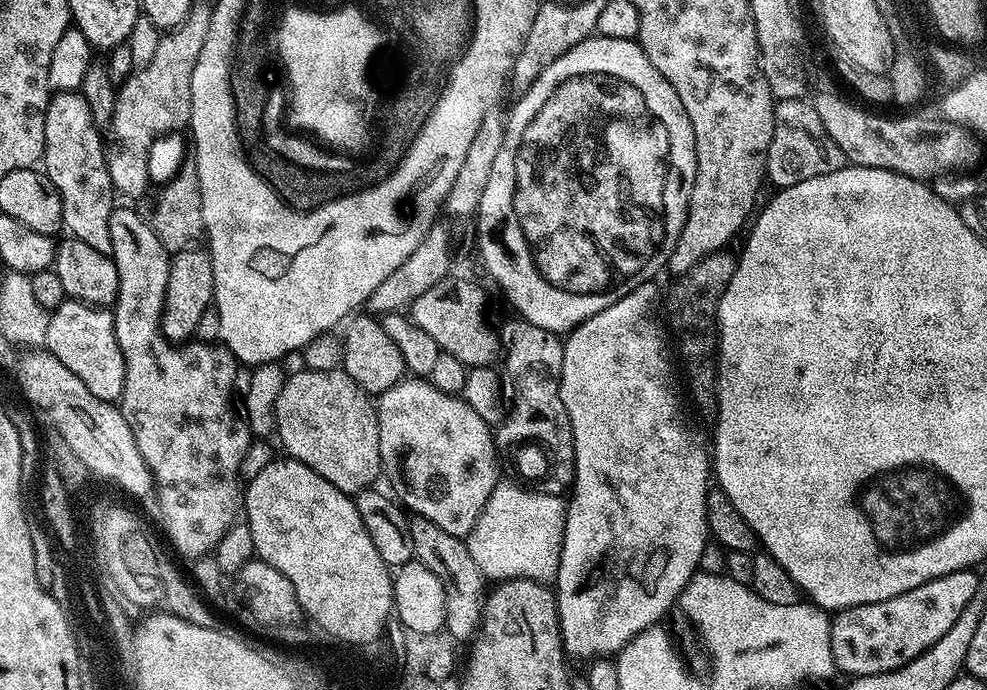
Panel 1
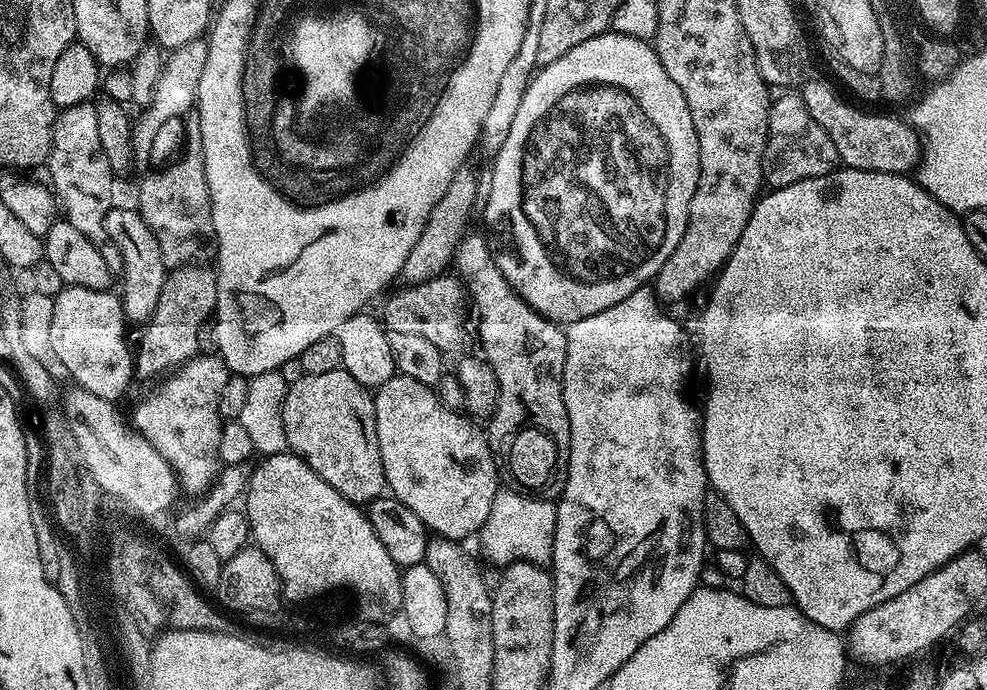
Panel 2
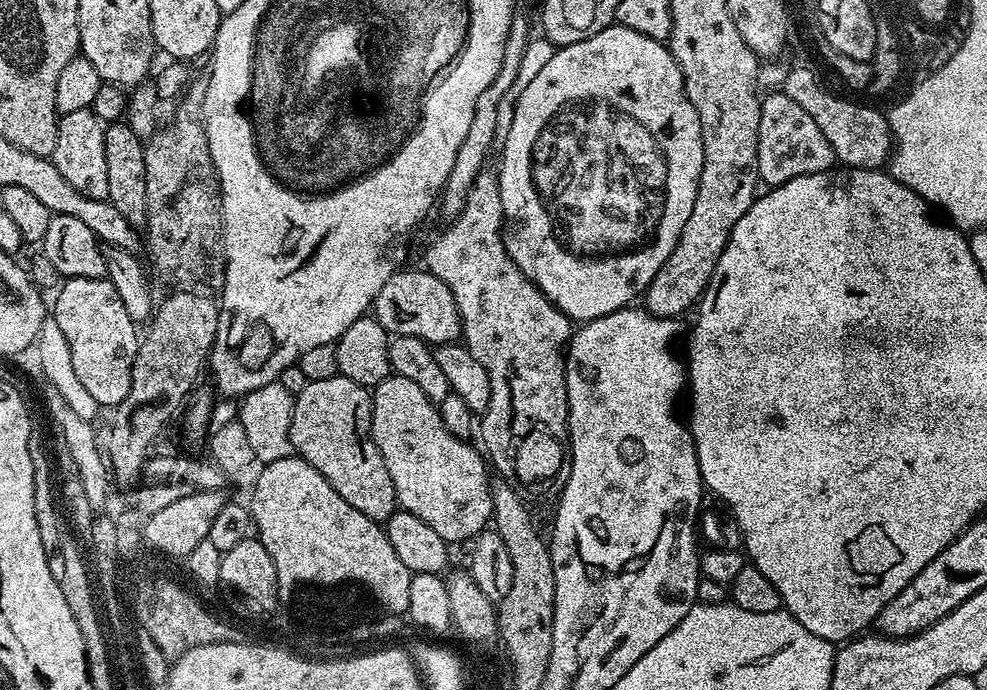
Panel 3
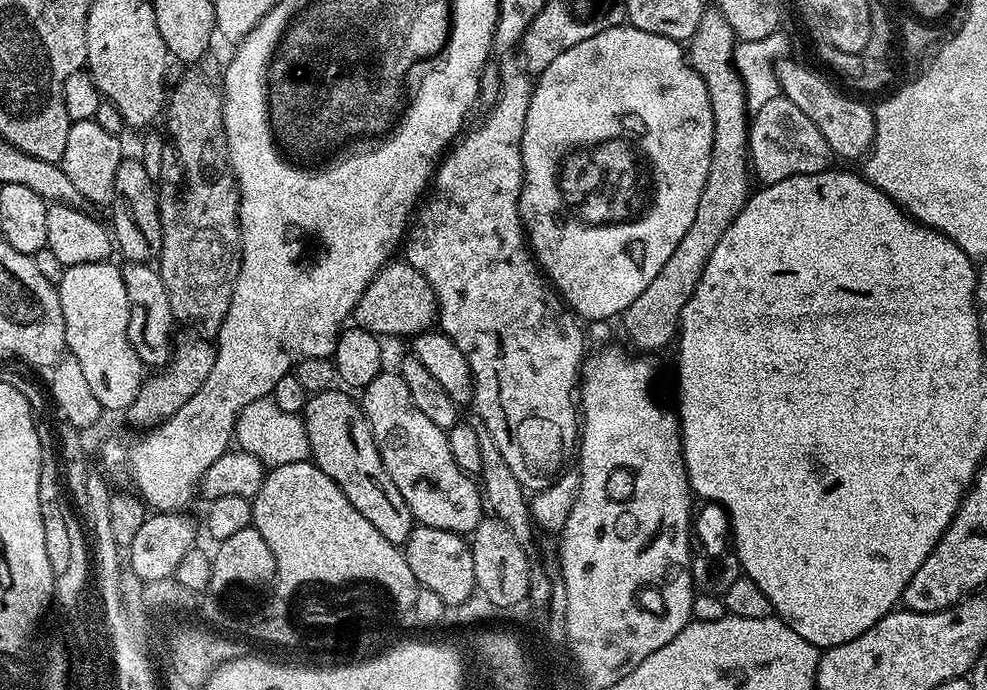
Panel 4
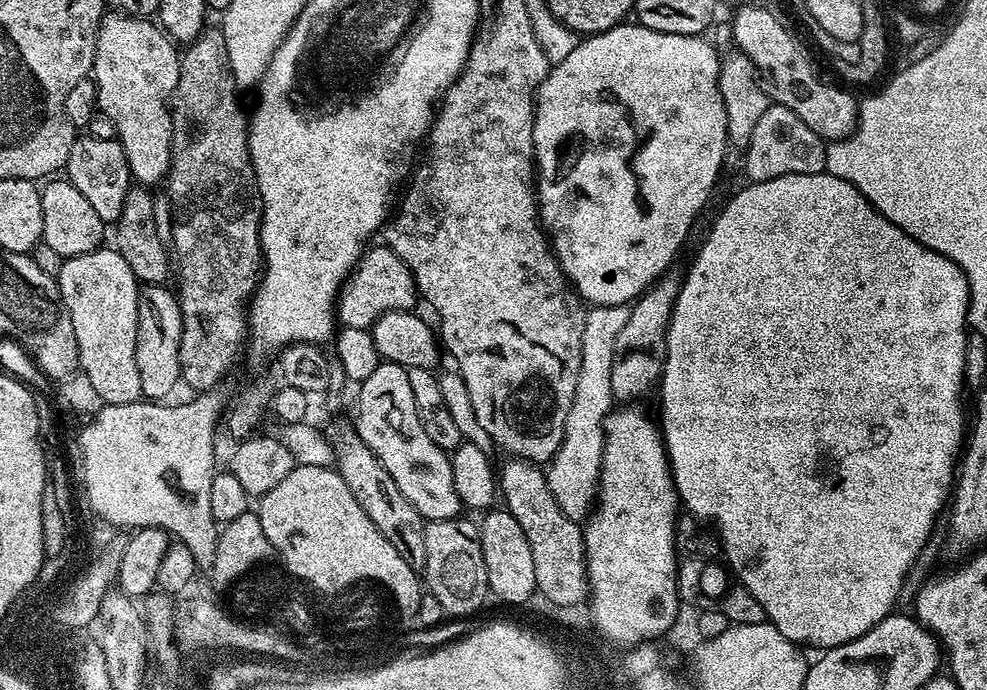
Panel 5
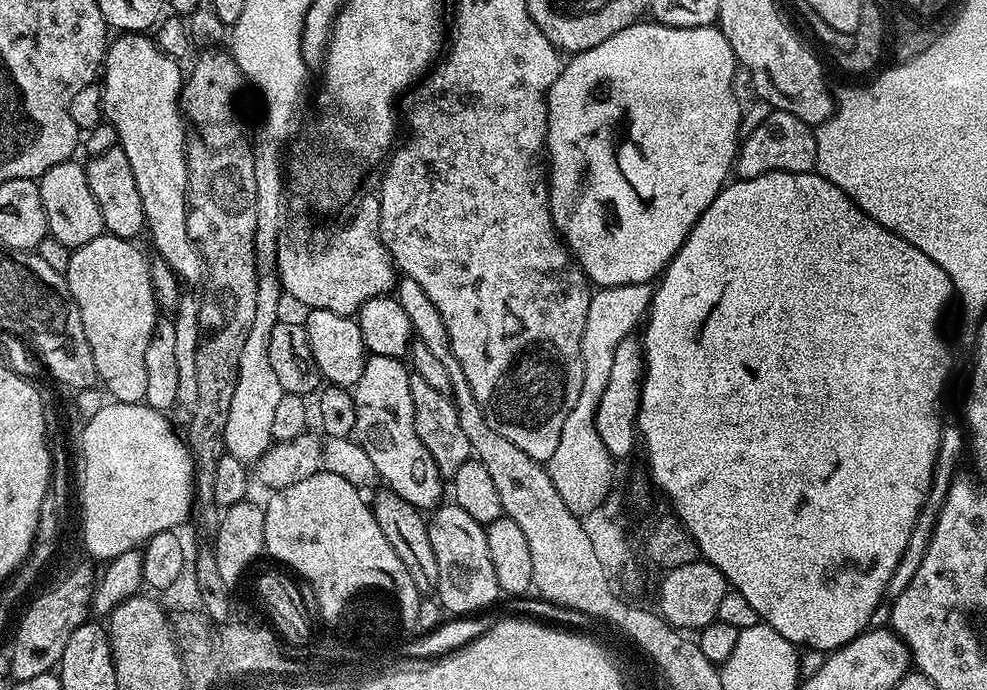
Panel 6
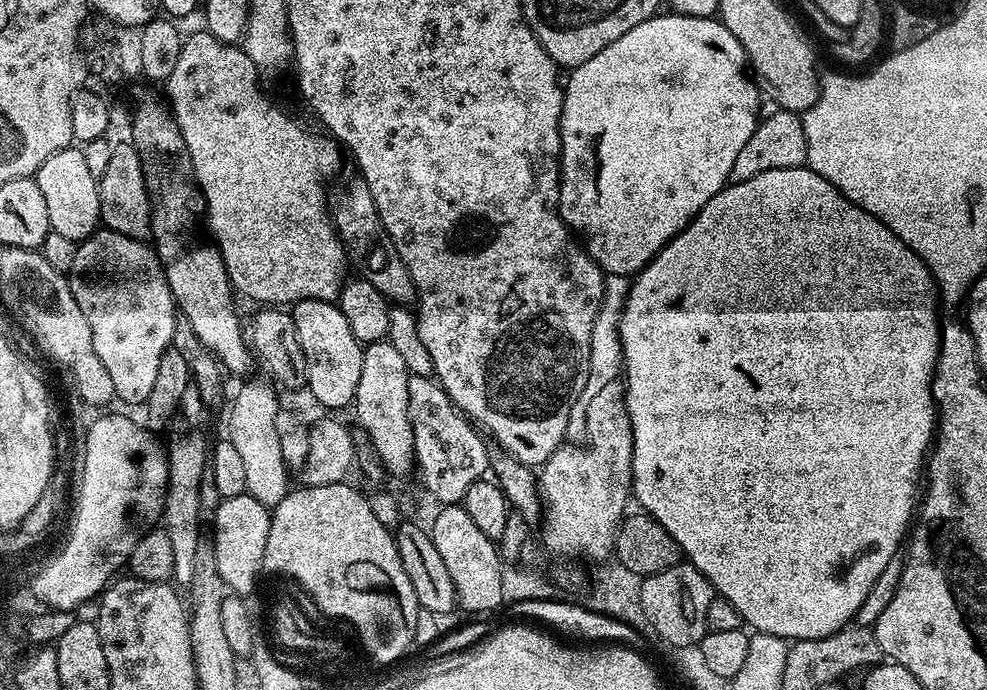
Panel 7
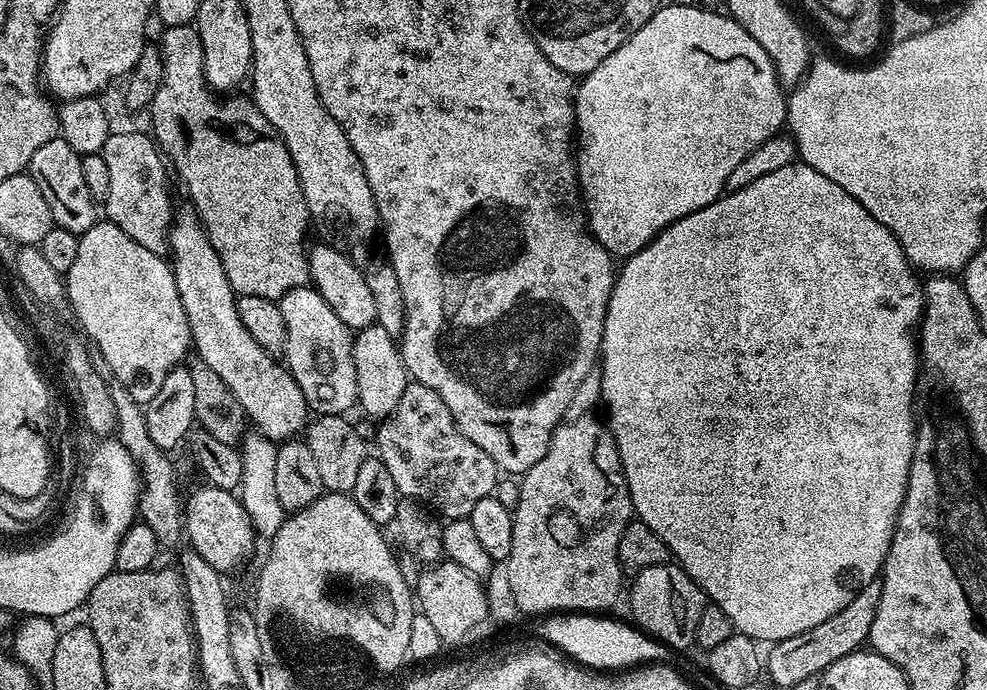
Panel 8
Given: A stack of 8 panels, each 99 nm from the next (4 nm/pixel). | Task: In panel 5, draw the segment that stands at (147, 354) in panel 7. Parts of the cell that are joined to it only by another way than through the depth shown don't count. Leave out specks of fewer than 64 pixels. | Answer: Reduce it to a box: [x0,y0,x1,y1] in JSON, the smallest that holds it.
[58,246,142,404]

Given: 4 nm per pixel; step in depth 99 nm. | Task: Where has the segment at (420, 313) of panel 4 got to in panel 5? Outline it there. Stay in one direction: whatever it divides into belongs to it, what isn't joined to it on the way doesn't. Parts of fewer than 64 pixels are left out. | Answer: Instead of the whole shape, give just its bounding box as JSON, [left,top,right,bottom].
[334,247,418,329]

